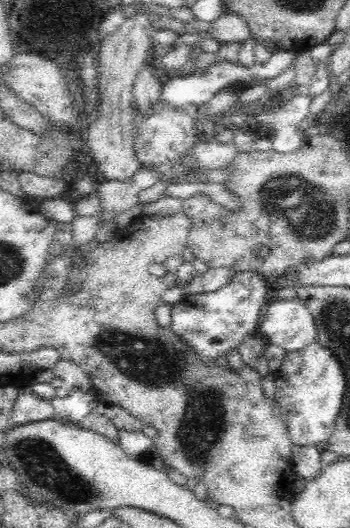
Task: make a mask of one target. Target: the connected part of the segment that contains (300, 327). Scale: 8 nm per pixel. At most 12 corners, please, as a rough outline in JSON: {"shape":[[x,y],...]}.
{"shape":[[297,298],[274,300],[257,334],[286,352],[316,340],[308,308]]}

